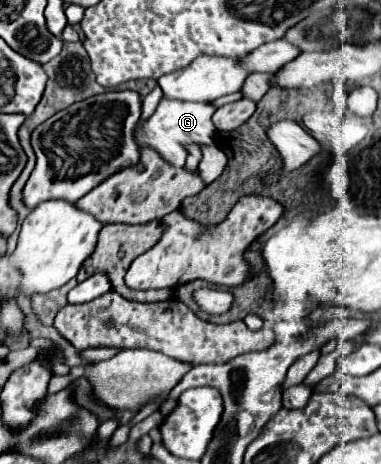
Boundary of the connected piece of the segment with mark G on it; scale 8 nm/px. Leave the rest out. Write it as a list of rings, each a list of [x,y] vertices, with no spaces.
[[[163,98],[157,106],[157,110],[153,112],[151,118],[143,120],[137,130],[135,130],[135,138],[141,146],[149,146],[153,150],[157,150],[157,154],[161,154],[161,158],[165,162],[169,162],[171,166],[183,166],[185,158],[187,158],[187,146],[189,144],[197,144],[197,146],[213,146],[215,144],[215,128],[213,128],[213,116],[215,108],[211,104],[203,104],[203,102],[179,102],[179,100],[167,100]]]

